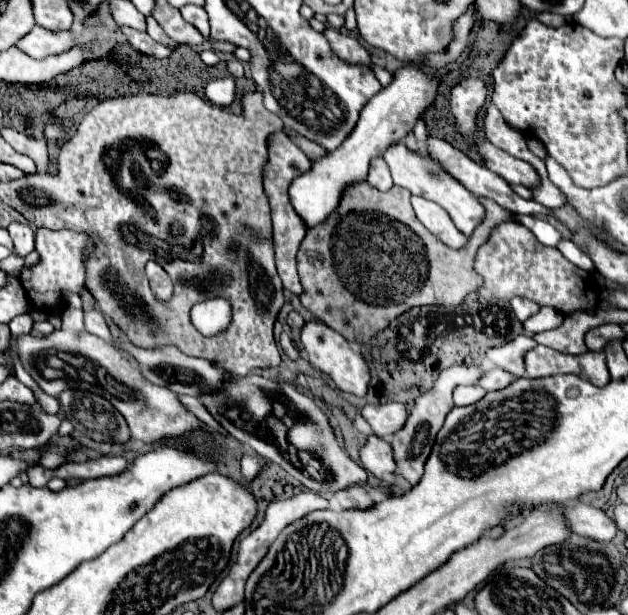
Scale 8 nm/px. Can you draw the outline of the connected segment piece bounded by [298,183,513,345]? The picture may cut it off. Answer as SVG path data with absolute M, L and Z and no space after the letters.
M356 183L346 191L342 203L322 227L314 227L308 231L302 245L300 245L300 283L304 285L302 295L298 295L304 309L308 309L316 319L338 331L348 341L358 345L368 345L376 333L384 331L396 317L410 311L412 307L424 305L442 305L442 307L458 307L464 303L468 293L474 293L482 287L482 277L474 271L474 257L480 247L490 235L494 225L512 220L512 214L494 203L492 199L478 199L486 209L484 221L476 227L474 235L470 237L468 245L460 251L450 249L440 239L436 239L414 215L410 205L410 191L402 187L392 187L390 191L382 193L376 191L368 183Z

